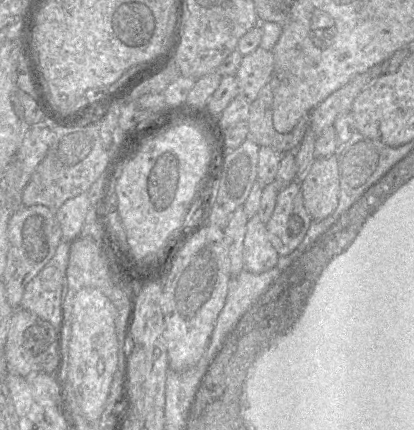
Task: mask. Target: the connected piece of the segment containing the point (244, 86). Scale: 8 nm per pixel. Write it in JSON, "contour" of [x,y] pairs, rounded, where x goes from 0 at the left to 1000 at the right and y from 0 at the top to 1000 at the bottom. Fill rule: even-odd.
{"contour":[[[623,109],[609,123],[587,130],[570,170],[580,216],[601,235],[614,235],[630,207],[652,188],[662,170],[657,116]]]}

